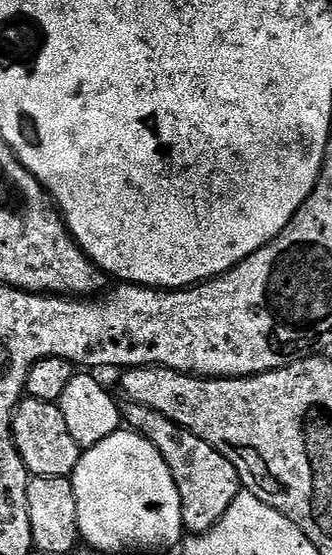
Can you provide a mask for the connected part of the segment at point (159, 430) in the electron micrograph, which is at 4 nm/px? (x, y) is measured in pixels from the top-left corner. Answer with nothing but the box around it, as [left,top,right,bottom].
[122,401,242,535]

